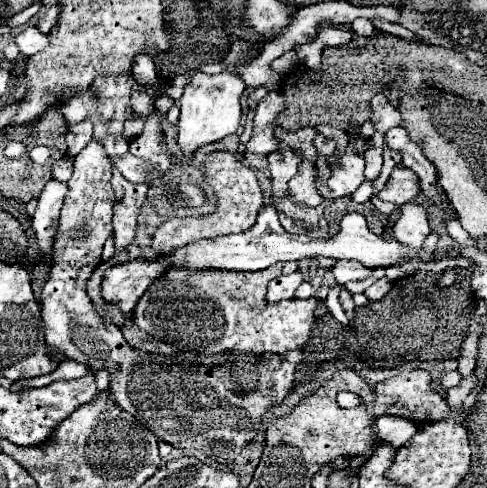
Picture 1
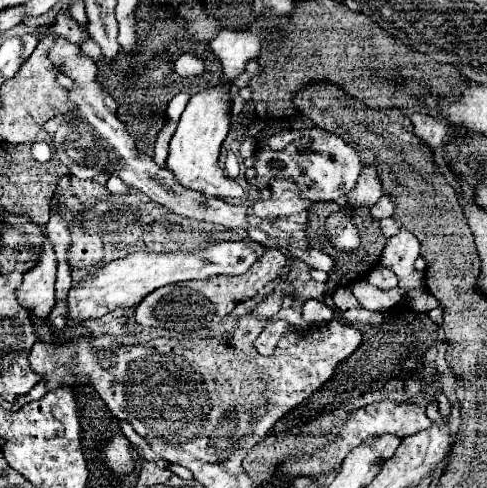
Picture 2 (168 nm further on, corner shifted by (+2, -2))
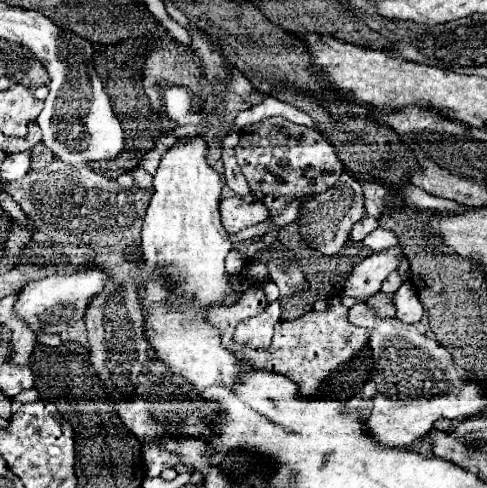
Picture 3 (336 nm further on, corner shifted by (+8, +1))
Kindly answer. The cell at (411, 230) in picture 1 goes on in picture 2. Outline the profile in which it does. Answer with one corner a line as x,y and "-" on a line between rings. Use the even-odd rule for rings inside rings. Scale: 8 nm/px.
398,231
398,235
390,237
380,255
380,265
388,267
398,276
398,286
406,289
407,293
424,287
424,273
414,271
414,261
418,255
420,243
410,231

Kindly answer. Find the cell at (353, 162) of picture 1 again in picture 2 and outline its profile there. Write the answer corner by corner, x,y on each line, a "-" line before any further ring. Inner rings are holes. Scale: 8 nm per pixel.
280,129
274,135
258,141
256,147
256,181
260,189
270,187
274,179
290,179
296,183
302,199
310,201
334,201
346,195
364,165
354,149
350,149
338,135
324,129

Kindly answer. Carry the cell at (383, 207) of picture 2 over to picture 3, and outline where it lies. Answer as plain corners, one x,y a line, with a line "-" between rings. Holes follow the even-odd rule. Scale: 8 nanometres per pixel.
366,214
360,222
354,224
354,228
352,228
352,232
350,232
350,240
360,242
360,240
364,240
364,238
366,238
372,230
376,230
376,228
378,228
378,220

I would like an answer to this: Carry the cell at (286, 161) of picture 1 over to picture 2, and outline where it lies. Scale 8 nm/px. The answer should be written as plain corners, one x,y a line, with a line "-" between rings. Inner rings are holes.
222,241
198,251
128,253
118,261
112,261
104,267
88,271
78,283
72,283
66,299
66,305
68,305
66,317
72,321
98,319
104,313
110,313
118,307
134,307
148,293
170,283
180,283
188,279
208,279
212,275
240,275
240,273
246,273
248,267
258,257
262,257
264,251
266,251
264,245
252,243
252,241

